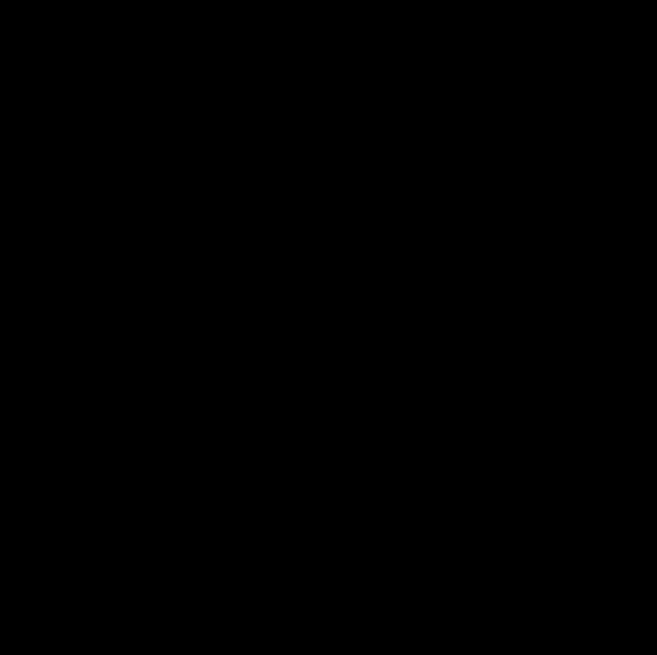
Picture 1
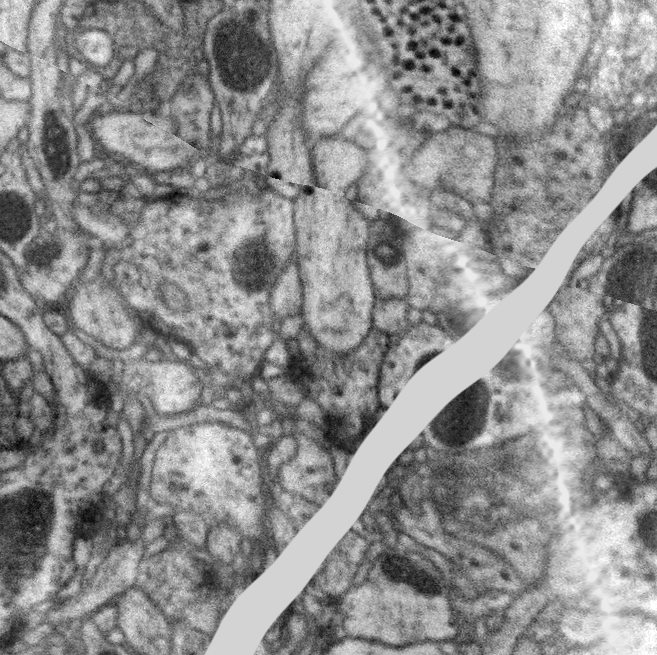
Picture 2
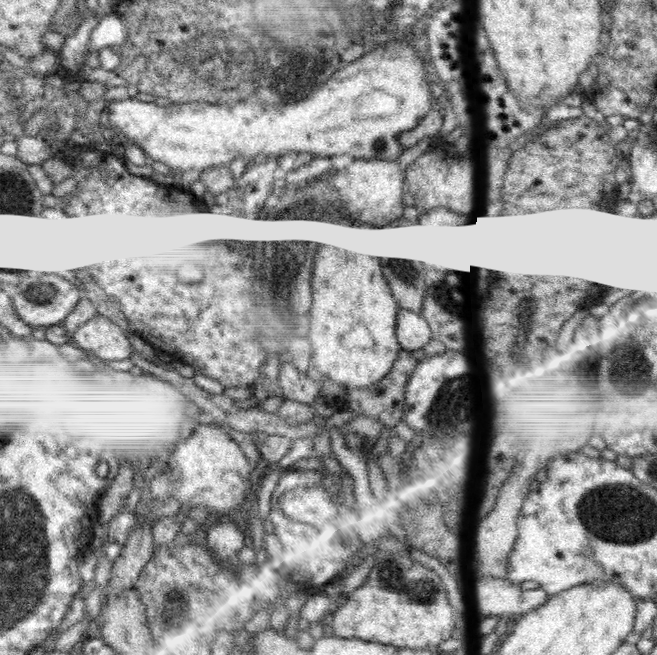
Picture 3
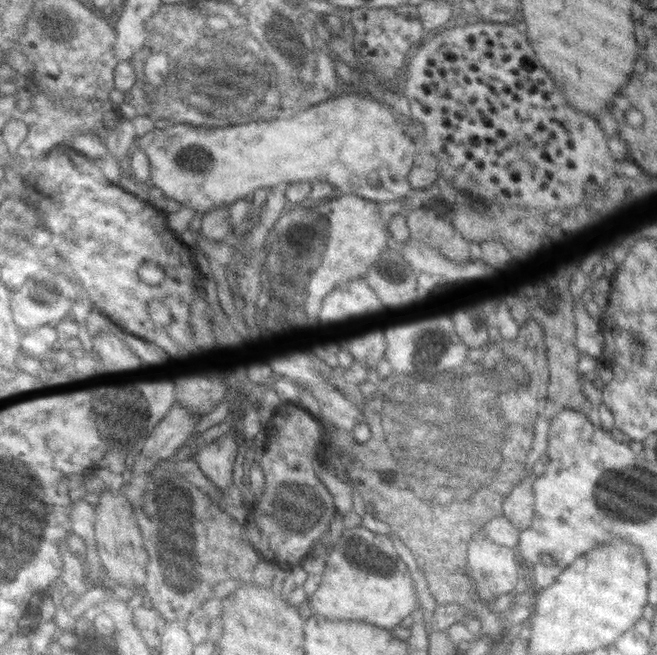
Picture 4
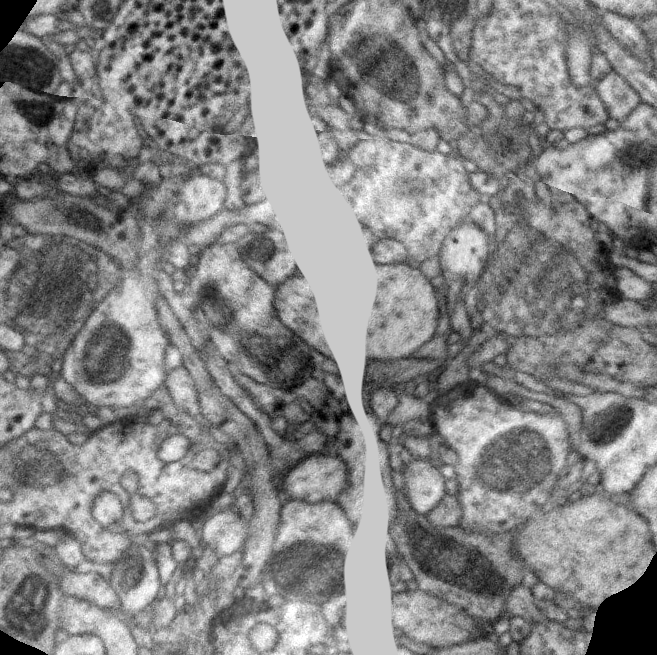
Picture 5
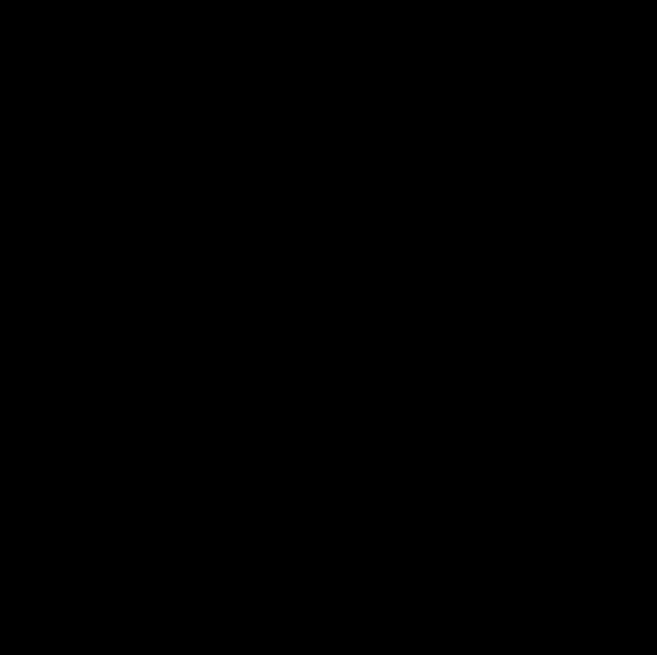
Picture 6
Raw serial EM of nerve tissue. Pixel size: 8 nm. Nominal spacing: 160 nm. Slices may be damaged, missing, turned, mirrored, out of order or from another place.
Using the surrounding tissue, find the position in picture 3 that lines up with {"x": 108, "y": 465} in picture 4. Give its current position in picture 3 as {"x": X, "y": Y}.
{"x": 114, "y": 508}

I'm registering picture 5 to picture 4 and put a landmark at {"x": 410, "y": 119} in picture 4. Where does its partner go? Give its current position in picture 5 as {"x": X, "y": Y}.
{"x": 172, "y": 151}

